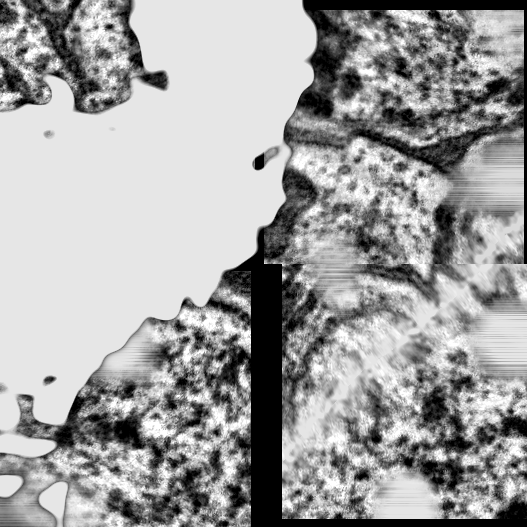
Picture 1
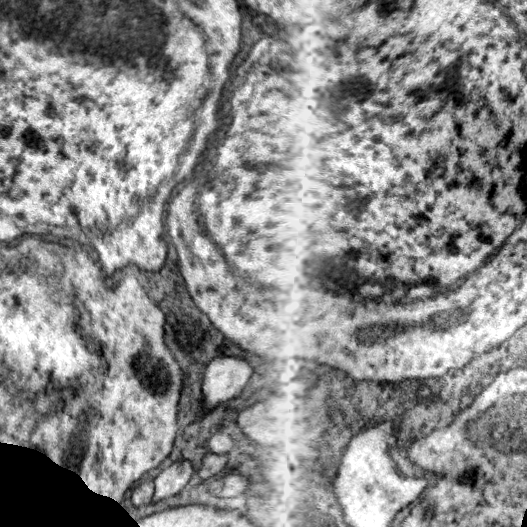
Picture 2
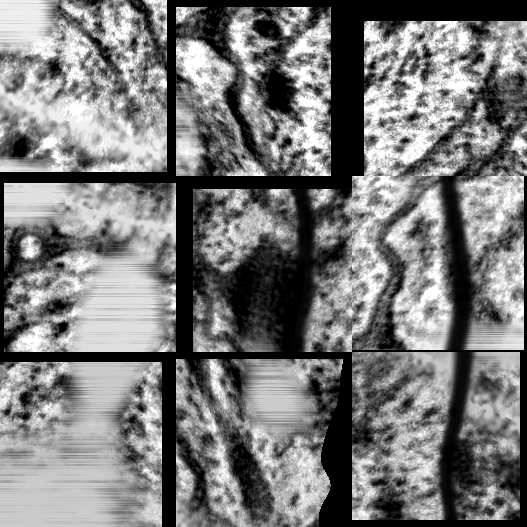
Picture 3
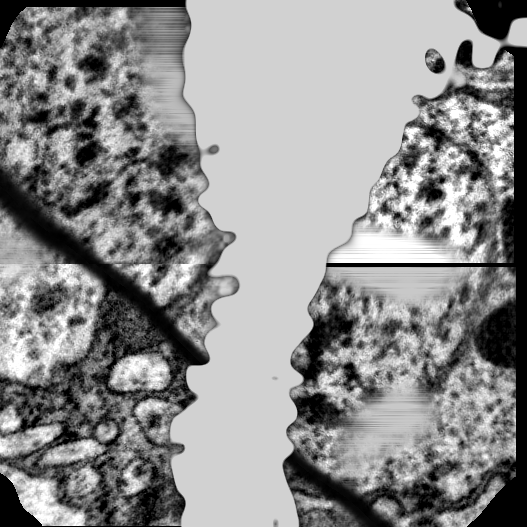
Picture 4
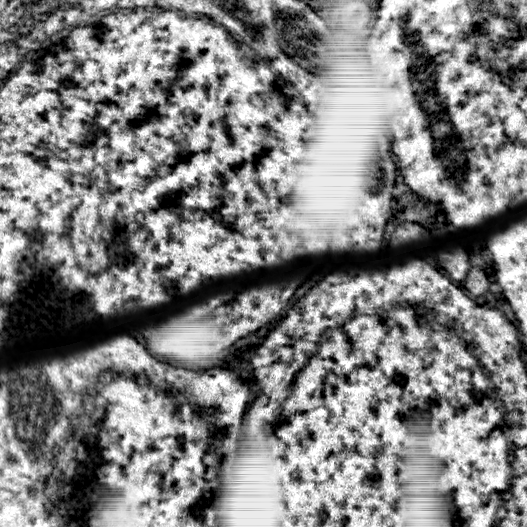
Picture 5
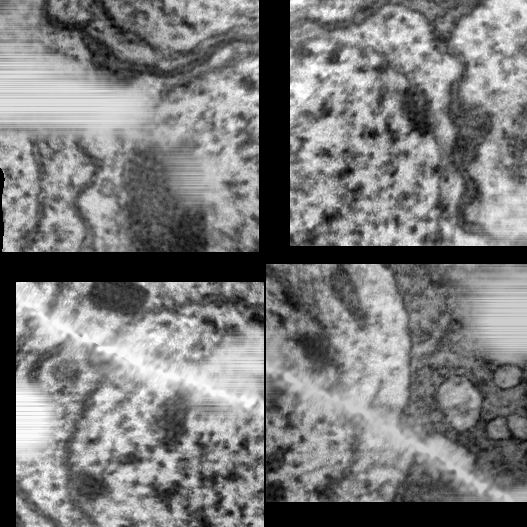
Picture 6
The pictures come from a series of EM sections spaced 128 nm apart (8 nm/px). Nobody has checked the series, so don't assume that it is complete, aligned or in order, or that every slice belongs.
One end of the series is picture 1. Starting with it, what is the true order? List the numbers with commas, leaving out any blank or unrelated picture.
1, 3, 5, 2, 6, 4

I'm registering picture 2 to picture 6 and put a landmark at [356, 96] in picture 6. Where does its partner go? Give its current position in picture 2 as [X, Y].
[117, 187]

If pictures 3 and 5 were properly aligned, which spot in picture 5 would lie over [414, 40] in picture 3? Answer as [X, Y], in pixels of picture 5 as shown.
[238, 250]

